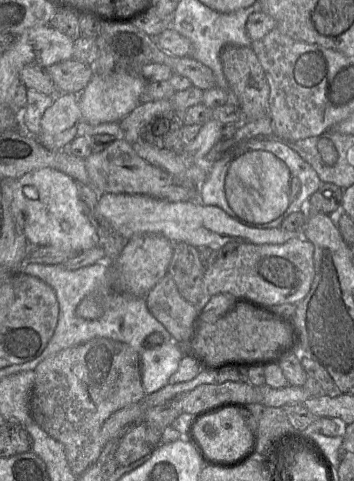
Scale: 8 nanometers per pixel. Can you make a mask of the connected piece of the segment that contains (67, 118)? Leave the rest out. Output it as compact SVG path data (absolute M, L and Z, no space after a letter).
M58 94L53 104L46 109L41 118L39 142L50 151L62 151L65 145L77 136L77 127L82 120L79 98L76 94Z

